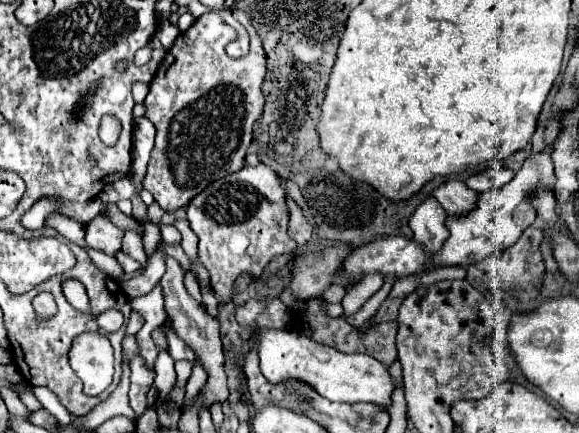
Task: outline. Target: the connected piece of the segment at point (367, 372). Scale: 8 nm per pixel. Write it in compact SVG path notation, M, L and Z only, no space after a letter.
M262 329L256 337L258 359L262 375L278 385L284 381L302 381L310 385L316 393L330 401L342 403L374 403L390 405L392 399L392 379L388 369L370 355L346 355L334 347L312 341L304 331L296 329Z

